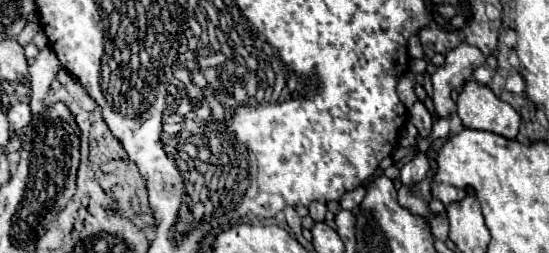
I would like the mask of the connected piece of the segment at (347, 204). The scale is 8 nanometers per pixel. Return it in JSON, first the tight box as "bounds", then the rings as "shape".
{"bounds":[340,186,366,210],"shape":[[[360,186],[360,188],[356,188],[356,190],[346,192],[346,194],[340,198],[340,206],[342,206],[344,210],[352,210],[354,206],[358,206],[358,204],[362,202],[364,194],[366,194],[366,190],[364,190],[362,186]]]}

